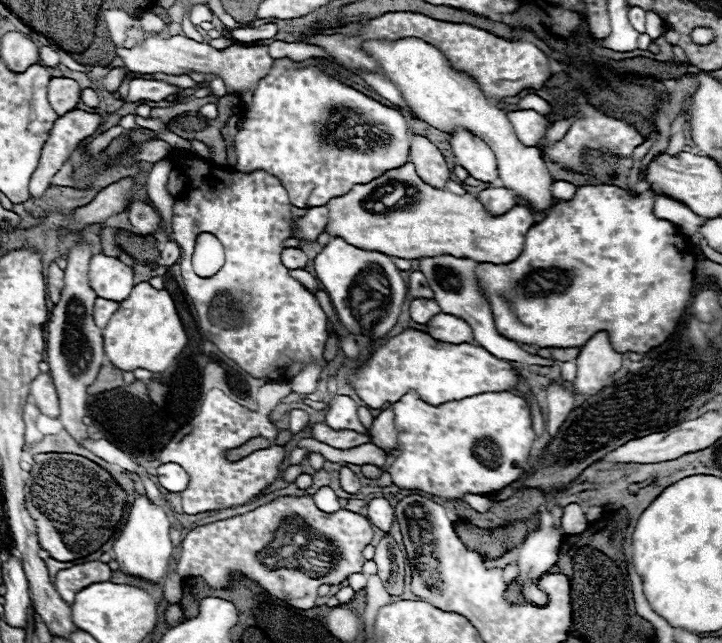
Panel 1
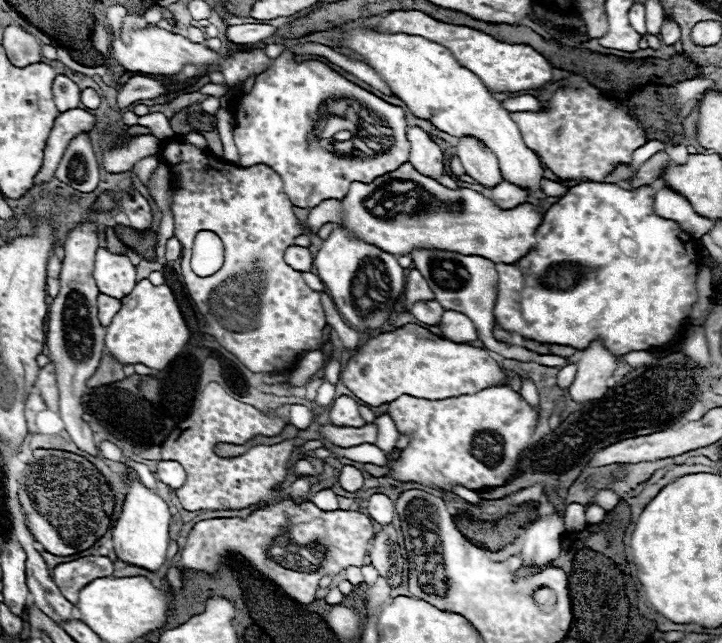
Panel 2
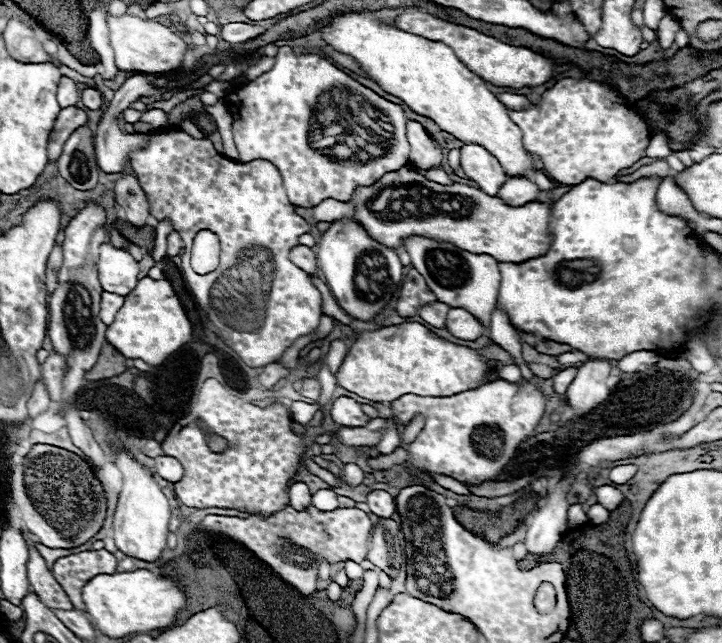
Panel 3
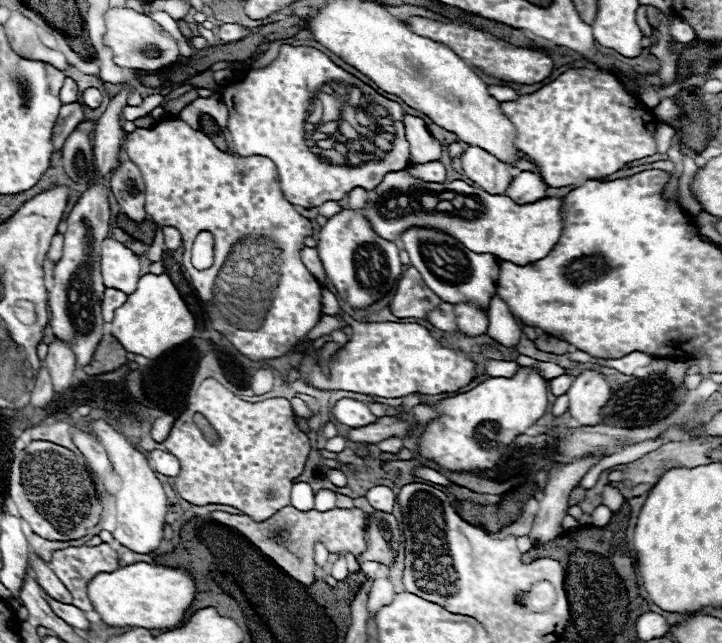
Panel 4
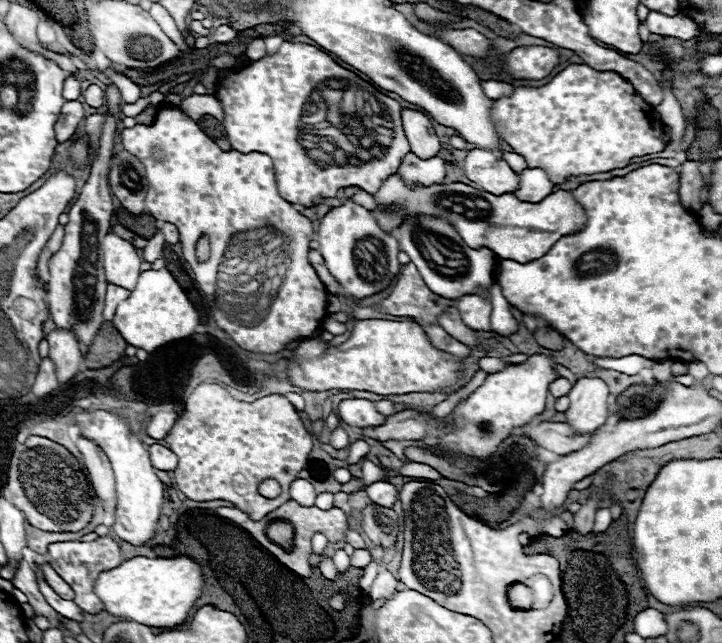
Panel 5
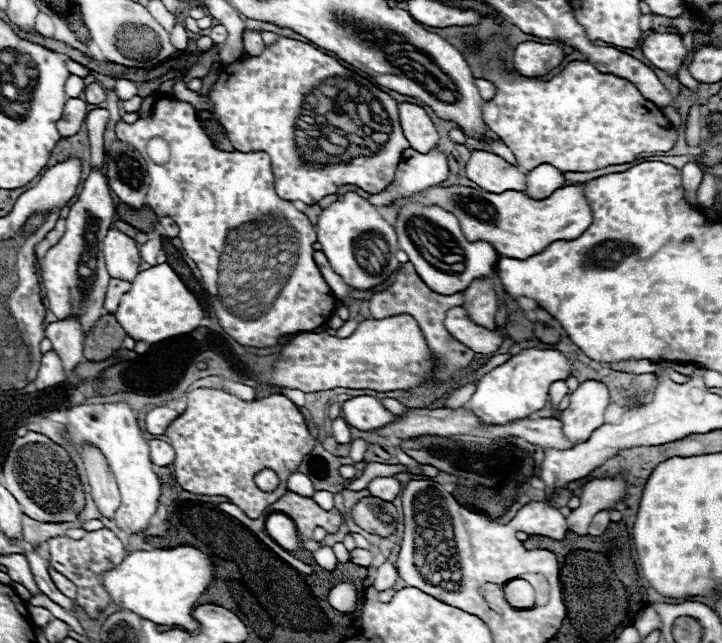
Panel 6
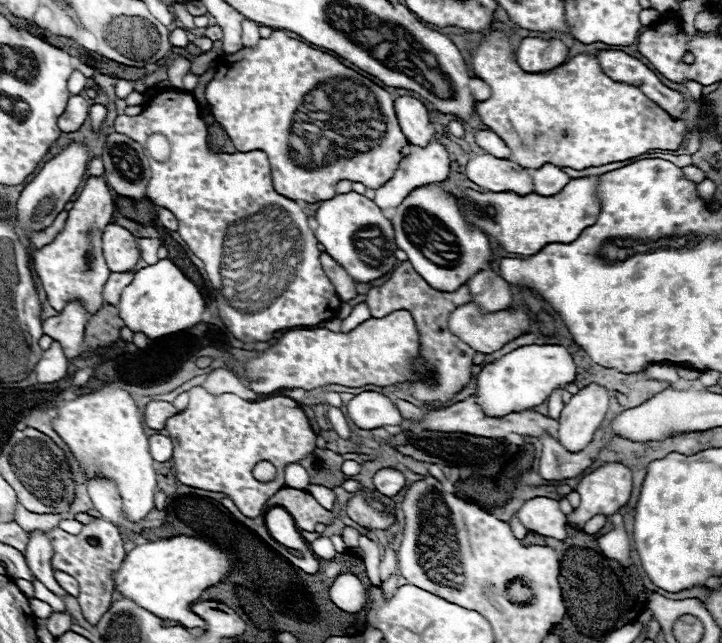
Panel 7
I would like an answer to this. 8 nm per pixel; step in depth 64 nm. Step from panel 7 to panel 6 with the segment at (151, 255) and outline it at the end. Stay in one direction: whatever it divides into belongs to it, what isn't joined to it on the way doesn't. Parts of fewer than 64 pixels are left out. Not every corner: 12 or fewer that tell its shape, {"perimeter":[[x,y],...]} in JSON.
{"perimeter":[[160,238],[140,244],[140,256],[150,266],[162,250]]}

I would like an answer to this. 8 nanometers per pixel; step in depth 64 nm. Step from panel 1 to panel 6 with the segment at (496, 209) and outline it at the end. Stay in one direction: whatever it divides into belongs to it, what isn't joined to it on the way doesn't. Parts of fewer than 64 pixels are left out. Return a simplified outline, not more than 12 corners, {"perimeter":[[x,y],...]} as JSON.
{"perimeter":[[550,164],[526,174],[526,196],[546,198],[566,182]]}

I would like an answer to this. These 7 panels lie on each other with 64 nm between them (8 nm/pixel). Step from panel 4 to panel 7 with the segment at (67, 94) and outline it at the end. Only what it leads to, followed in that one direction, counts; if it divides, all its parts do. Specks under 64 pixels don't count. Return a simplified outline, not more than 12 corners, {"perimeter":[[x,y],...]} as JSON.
{"perimeter":[[74,70],[68,80],[72,94],[86,88],[86,78],[80,70]]}

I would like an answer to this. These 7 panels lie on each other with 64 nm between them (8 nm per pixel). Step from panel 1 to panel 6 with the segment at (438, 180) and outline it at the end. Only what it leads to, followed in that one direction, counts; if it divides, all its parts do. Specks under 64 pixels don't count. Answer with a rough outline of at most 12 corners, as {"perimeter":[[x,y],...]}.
{"perimeter":[[398,104],[400,126],[422,154],[438,144],[438,132],[420,104]]}

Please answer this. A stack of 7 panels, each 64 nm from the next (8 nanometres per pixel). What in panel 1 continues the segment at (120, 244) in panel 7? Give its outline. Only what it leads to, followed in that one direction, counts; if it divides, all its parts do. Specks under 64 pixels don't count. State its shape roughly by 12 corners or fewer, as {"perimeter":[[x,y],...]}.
{"perimeter":[[102,252],[90,260],[96,296],[122,302],[134,288],[132,268]]}

